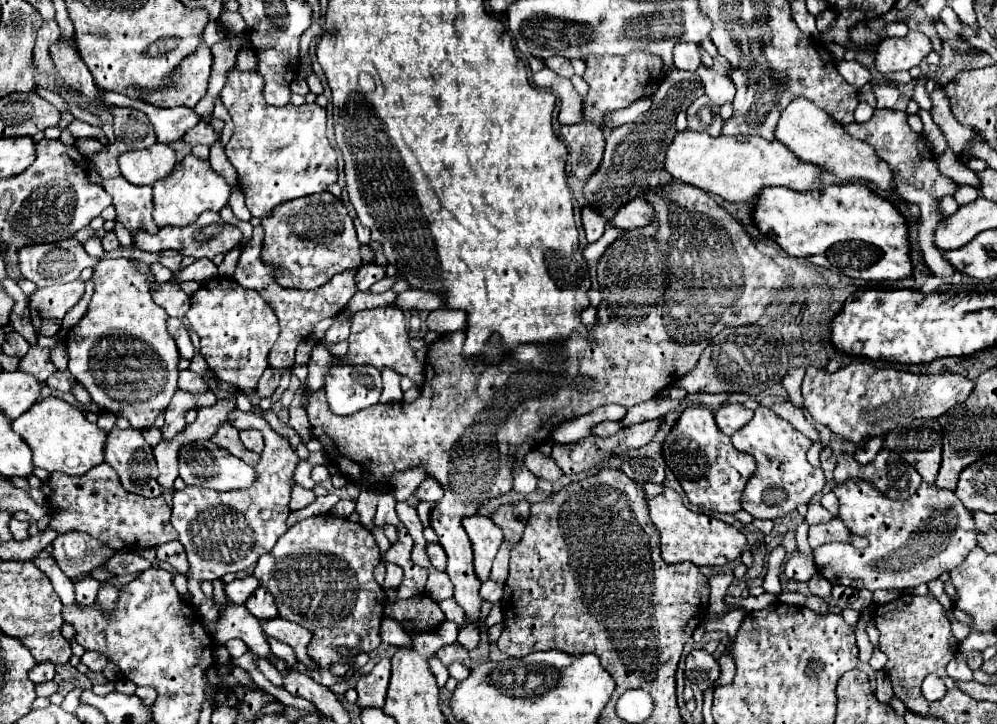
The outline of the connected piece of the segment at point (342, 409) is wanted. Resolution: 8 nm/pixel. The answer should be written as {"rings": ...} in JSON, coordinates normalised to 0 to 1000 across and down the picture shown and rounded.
{"rings":[[[334,504],[326,515],[324,537],[328,543],[330,565],[336,573],[354,573],[362,565],[368,565],[376,557],[380,557],[382,548],[382,515],[376,507],[368,510],[354,504]]]}

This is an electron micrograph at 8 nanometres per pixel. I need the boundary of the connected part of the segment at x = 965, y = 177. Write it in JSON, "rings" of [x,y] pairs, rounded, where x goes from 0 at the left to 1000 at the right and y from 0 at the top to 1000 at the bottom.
{"rings":[[[950,206],[946,214],[940,217],[940,228],[942,228],[942,236],[944,236],[946,242],[954,244],[956,250],[966,253],[966,256],[976,256],[976,258],[984,261],[982,244],[980,244],[976,236],[972,236],[966,225],[962,225],[960,214],[958,214],[954,206]]]}

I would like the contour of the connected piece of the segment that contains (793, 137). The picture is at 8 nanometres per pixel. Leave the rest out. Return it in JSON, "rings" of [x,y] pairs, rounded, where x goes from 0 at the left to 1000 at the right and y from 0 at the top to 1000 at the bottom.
{"rings":[[[805,134],[797,137],[783,156],[781,173],[777,178],[777,189],[785,200],[789,200],[803,222],[815,225],[815,228],[836,239],[838,244],[842,244],[846,250],[854,250],[854,247],[872,250],[886,264],[898,267],[896,236],[892,233],[892,228],[886,220],[880,217],[876,203],[870,200],[868,195],[854,189],[842,170],[836,170],[836,164],[827,153],[823,153],[821,148],[817,148],[813,140],[809,140]]]}

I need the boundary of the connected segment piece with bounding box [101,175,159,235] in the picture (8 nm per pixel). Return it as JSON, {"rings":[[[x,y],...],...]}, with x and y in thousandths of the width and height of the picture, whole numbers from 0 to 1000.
{"rings":[[[121,242],[115,247],[103,247],[103,261],[111,267],[113,286],[117,291],[117,305],[129,319],[135,322],[139,316],[155,325],[159,316],[151,300],[153,278],[151,278],[151,258],[137,258],[125,250]]]}

